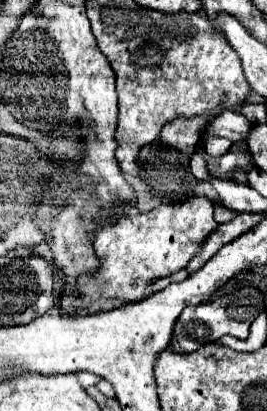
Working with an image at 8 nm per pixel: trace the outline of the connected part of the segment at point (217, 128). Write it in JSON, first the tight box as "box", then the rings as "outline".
{"box":[205,111,251,143],"outline":[[[221,111],[219,115],[215,115],[209,123],[205,133],[207,135],[219,135],[219,137],[227,137],[233,143],[245,141],[247,135],[251,131],[251,123],[247,121],[245,115],[241,115],[239,111]]]}

